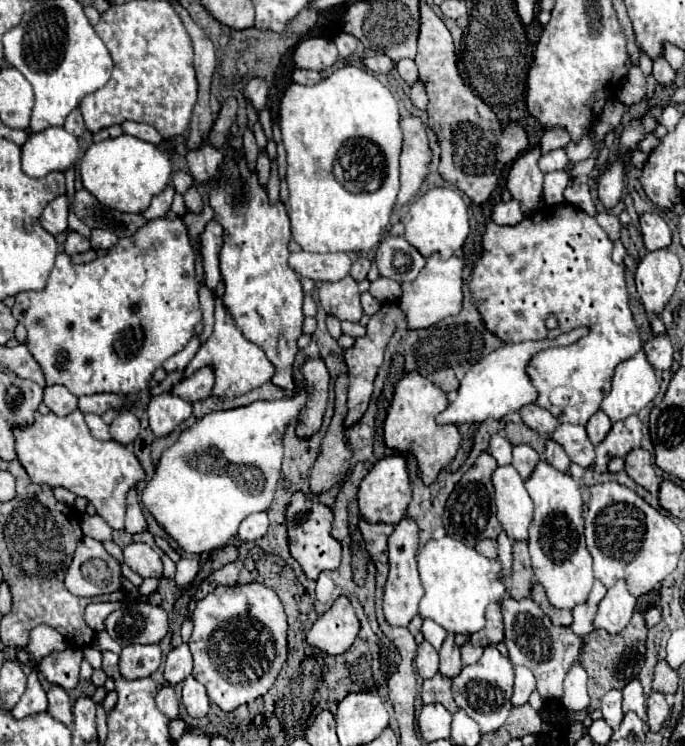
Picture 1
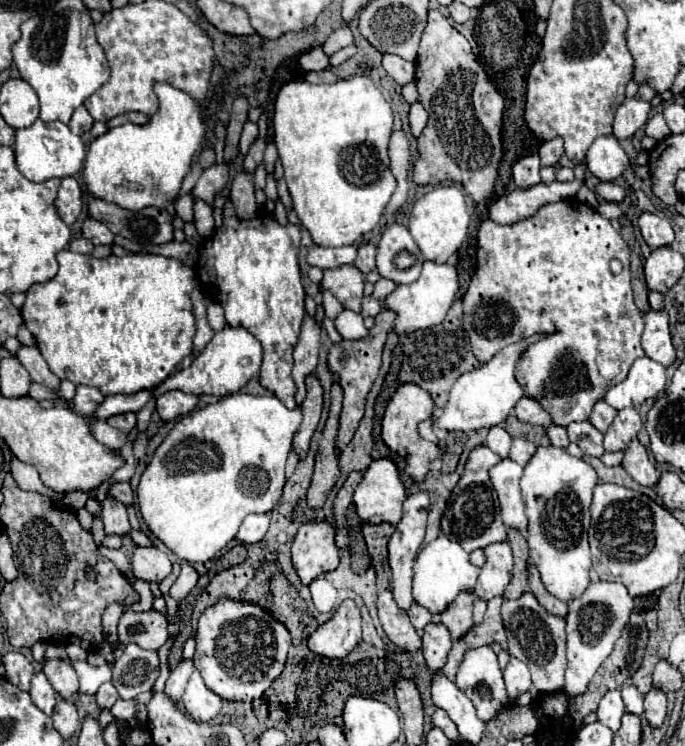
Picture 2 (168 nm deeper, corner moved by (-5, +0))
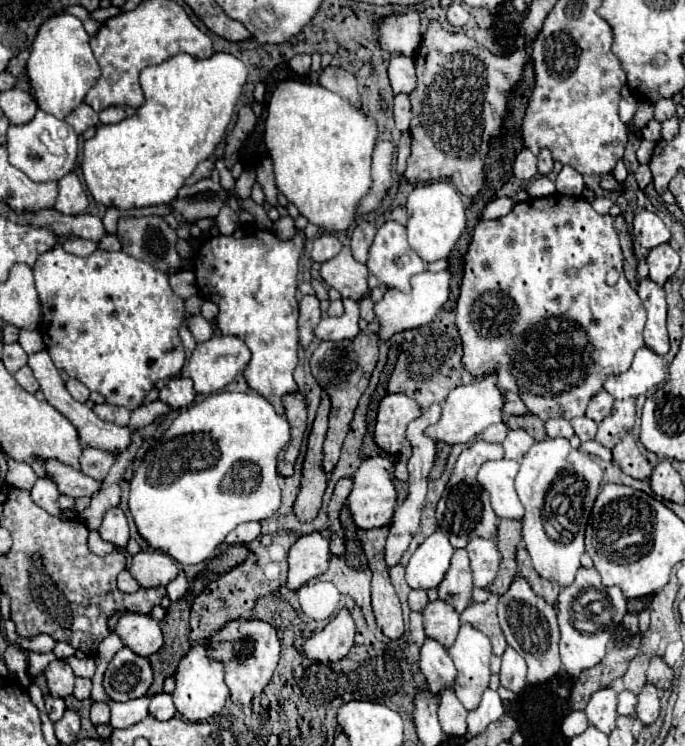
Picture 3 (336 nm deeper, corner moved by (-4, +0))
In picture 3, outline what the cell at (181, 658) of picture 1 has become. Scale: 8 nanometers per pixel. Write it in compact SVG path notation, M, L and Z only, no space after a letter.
M159 693L151 699L149 705L149 713L153 713L157 719L165 721L171 719L175 715L175 705L173 705L173 697L169 693Z

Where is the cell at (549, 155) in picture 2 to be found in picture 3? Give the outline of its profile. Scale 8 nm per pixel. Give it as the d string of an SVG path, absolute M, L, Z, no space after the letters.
M541 149L541 153L537 155L537 161L539 161L539 173L541 175L547 175L553 171L553 157L551 157L549 149Z

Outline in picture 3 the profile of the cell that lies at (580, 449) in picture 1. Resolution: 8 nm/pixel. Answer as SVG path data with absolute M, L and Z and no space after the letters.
M577 417L577 419L571 419L571 425L575 429L575 435L581 439L581 443L595 439L597 423L593 419L589 419L589 417Z

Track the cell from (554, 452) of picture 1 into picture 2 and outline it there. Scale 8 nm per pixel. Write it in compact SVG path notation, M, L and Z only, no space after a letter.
M550 425L550 427L546 429L546 433L548 433L552 445L556 445L556 447L568 447L570 441L568 441L568 435L566 435L566 429L564 429L564 427L560 427L560 425Z

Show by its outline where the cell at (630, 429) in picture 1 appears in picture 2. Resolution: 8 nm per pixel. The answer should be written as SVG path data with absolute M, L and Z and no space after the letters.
M634 407L618 411L616 419L604 433L604 449L606 451L624 451L626 445L636 437L642 427L642 419Z

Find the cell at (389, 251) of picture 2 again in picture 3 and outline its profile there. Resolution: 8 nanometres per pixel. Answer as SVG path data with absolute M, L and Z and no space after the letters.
M385 221L369 249L367 267L381 285L409 291L411 277L425 271L427 263L409 247L405 227L395 221Z

